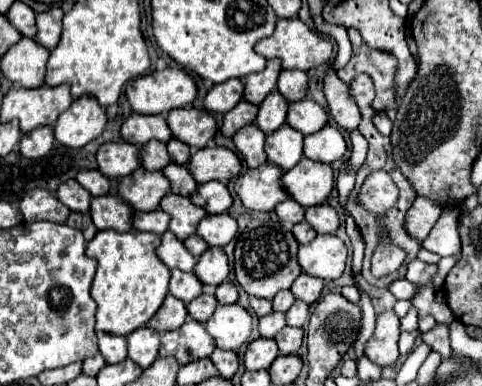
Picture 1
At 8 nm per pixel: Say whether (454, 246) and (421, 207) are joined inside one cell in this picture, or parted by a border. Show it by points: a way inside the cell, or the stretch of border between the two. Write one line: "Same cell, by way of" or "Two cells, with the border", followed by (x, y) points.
Two cells, with the border (421, 244), (428, 238), (431, 228), (436, 224), (436, 221), (438, 221), (438, 219), (440, 218), (443, 208)

